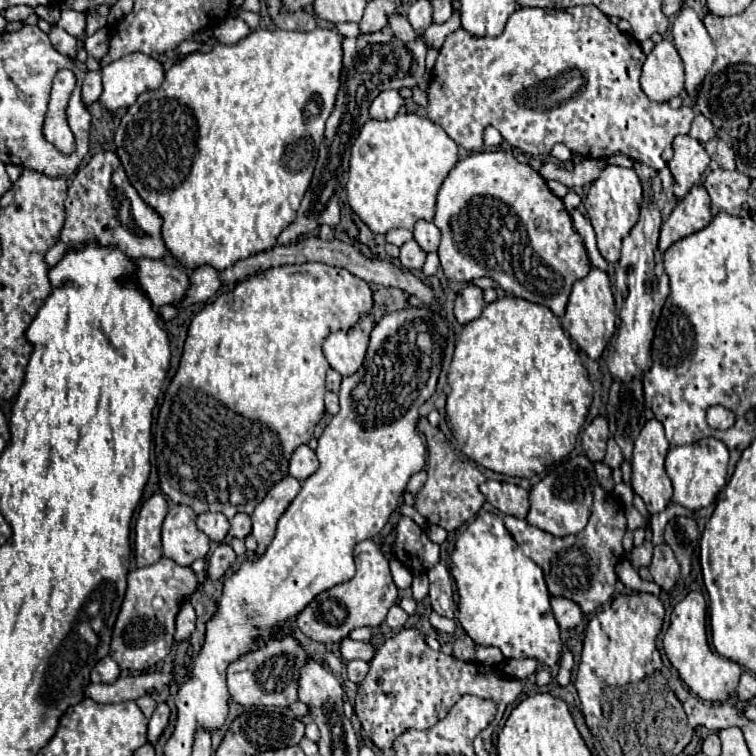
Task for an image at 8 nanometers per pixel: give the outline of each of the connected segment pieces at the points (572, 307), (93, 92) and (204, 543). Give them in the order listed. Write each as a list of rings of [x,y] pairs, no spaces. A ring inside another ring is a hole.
[[[591,266],[585,278],[573,282],[567,310],[563,316],[563,328],[569,330],[569,336],[577,342],[577,346],[583,352],[587,352],[589,358],[597,360],[603,354],[609,338],[615,332],[615,322],[617,322],[617,314],[615,314],[615,300],[613,300],[609,276],[607,272]]]
[[[87,72],[85,80],[83,80],[83,94],[81,94],[81,100],[83,104],[93,104],[99,94],[101,94],[103,86],[101,86],[101,74],[99,72]]]
[[[171,504],[161,529],[162,552],[179,566],[191,566],[209,552],[209,538],[195,526],[197,514],[189,506]]]

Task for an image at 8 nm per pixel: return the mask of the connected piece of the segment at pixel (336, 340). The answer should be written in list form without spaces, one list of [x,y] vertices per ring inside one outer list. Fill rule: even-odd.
[[[357,326],[349,332],[333,332],[327,336],[323,350],[333,370],[341,376],[351,376],[363,364],[369,336],[363,336],[363,330]]]

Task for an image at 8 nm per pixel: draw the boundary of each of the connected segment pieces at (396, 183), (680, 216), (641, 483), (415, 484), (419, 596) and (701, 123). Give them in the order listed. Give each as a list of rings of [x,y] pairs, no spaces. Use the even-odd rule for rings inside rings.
[[[419,114],[369,120],[351,148],[349,180],[345,186],[349,206],[377,234],[385,234],[391,228],[413,230],[419,218],[433,220],[437,190],[457,164],[457,158],[457,144],[447,132]]]
[[[697,184],[689,190],[689,194],[677,204],[671,216],[661,226],[659,250],[665,252],[677,240],[703,230],[711,222],[711,200],[707,190]]]
[[[649,420],[641,434],[637,436],[635,440],[635,450],[633,450],[633,460],[631,460],[631,468],[633,468],[633,476],[631,476],[631,482],[633,482],[633,490],[645,500],[647,508],[651,514],[657,514],[657,512],[663,512],[671,500],[671,494],[673,494],[673,488],[671,488],[671,480],[669,476],[665,474],[665,456],[669,452],[669,442],[665,438],[665,432],[663,432],[663,424],[659,420]]]
[[[421,470],[421,472],[417,472],[415,476],[411,476],[411,480],[409,480],[409,484],[407,484],[407,492],[411,492],[413,496],[423,488],[423,484],[425,484],[425,478],[427,478],[427,472],[425,470]]]
[[[417,574],[417,576],[413,578],[411,590],[413,590],[413,598],[415,598],[417,602],[421,602],[423,598],[427,598],[427,594],[429,594],[429,582],[427,582],[427,576],[425,576],[425,574]]]
[[[697,112],[695,120],[693,120],[693,124],[691,124],[691,136],[693,136],[693,138],[697,138],[701,144],[705,144],[707,140],[715,138],[713,124],[711,124],[703,114],[699,114],[699,112]]]

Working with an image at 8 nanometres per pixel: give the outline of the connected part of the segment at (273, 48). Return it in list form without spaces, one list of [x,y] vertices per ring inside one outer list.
[[[257,28],[235,46],[217,44],[211,52],[189,54],[181,64],[171,66],[165,72],[163,84],[157,90],[141,94],[137,102],[127,108],[115,132],[117,156],[127,172],[131,186],[137,190],[143,202],[161,216],[165,246],[177,262],[181,262],[185,268],[191,270],[205,264],[213,266],[215,270],[225,270],[227,266],[233,266],[237,260],[245,260],[253,254],[265,252],[275,246],[277,236],[295,220],[297,208],[309,188],[317,162],[317,148],[323,142],[325,120],[329,118],[335,106],[335,94],[339,90],[339,74],[343,66],[341,58],[343,58],[341,36],[335,30],[315,28],[313,32],[289,32],[289,30]]]

